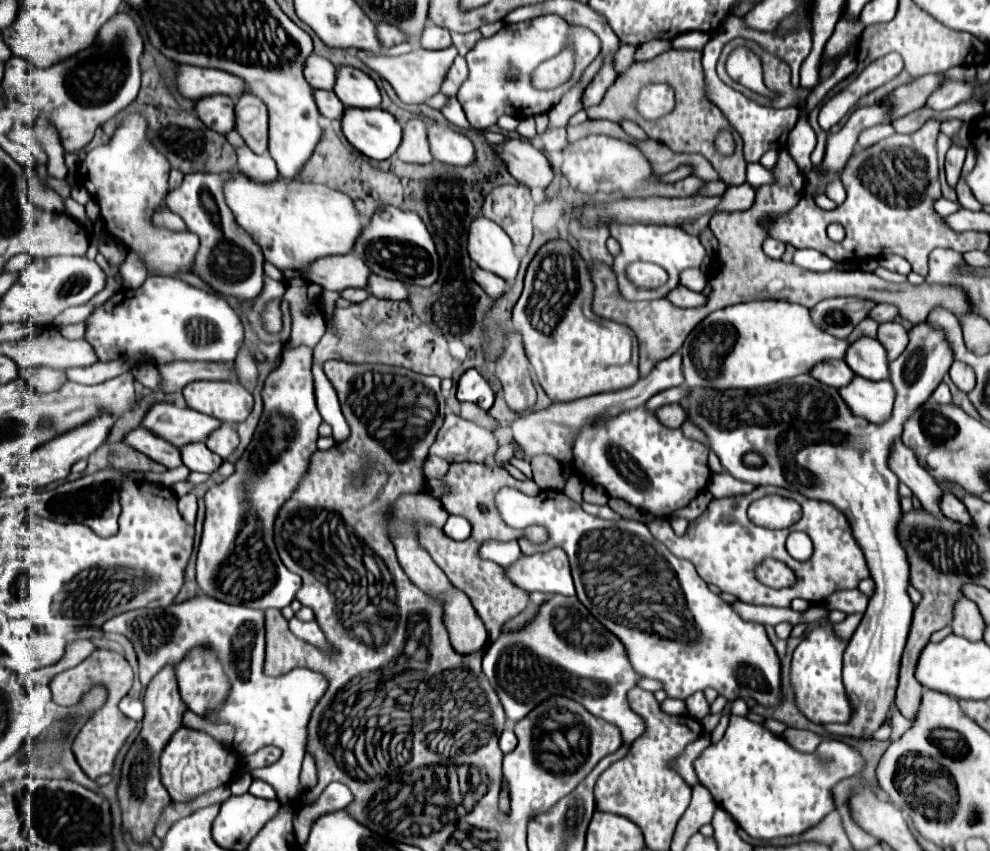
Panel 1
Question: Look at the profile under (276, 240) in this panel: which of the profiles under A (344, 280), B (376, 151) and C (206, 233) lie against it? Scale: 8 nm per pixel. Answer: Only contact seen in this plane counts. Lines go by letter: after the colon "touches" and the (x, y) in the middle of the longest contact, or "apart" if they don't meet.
A: touches (329, 255)
B: apart
C: touches (238, 223)

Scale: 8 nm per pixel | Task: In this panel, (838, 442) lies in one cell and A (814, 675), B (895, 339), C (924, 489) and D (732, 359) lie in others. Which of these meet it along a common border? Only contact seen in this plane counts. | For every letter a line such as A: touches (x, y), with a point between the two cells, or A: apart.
A: touches (844, 689)
B: touches (904, 348)
C: touches (889, 458)
D: touches (767, 385)

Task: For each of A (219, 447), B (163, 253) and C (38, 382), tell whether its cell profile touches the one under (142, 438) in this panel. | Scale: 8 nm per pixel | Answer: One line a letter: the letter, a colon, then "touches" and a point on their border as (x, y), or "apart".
A: apart
B: apart
C: apart

